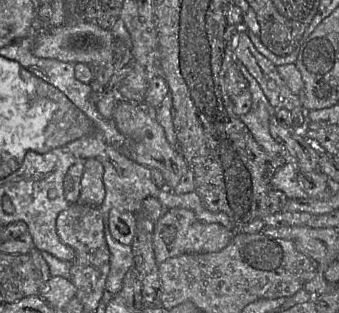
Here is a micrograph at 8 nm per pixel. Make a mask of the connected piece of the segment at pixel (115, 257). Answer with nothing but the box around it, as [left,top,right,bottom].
[105,226,134,294]

